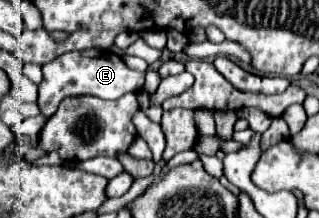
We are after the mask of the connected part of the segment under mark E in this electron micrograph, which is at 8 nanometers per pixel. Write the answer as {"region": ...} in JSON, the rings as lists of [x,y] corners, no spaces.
{"region":[[[86,50],[86,52],[64,52],[56,60],[42,66],[42,82],[38,84],[38,106],[40,112],[50,118],[58,104],[70,96],[96,96],[102,100],[118,100],[128,92],[136,92],[144,86],[144,74],[130,70],[120,56],[104,50]]]}

